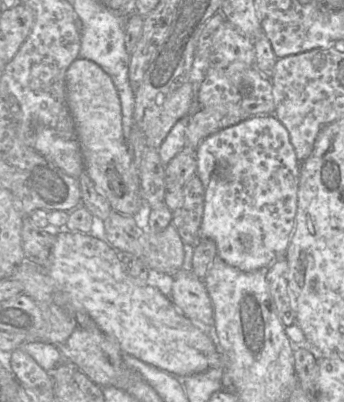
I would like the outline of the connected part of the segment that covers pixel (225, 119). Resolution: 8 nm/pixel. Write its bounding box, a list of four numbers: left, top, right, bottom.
[185,104,249,149]

